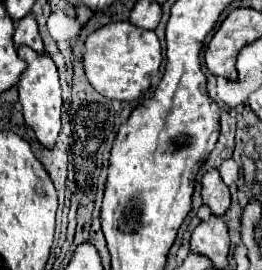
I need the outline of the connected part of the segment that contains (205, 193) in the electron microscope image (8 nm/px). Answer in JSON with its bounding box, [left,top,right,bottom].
[201,169,229,217]

